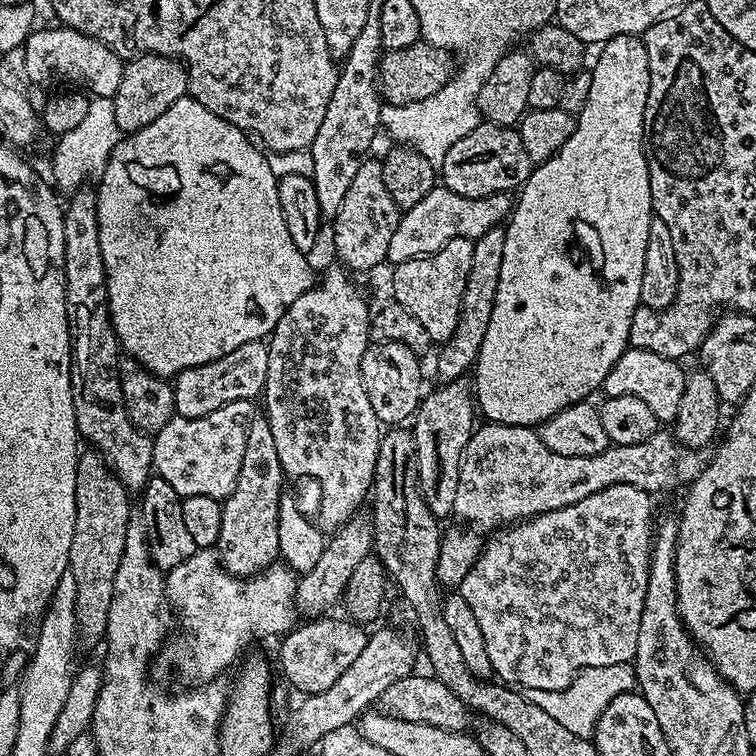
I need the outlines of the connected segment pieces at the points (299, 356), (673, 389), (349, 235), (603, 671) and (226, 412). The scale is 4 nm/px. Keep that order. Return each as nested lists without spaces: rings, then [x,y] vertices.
[[[335,266],[324,276],[324,281],[303,292],[293,304],[282,314],[278,326],[273,330],[270,339],[267,341],[268,353],[270,354],[270,370],[266,374],[266,386],[262,393],[264,400],[263,415],[267,417],[270,431],[274,434],[275,449],[278,450],[278,459],[281,463],[281,470],[285,477],[309,476],[314,483],[320,487],[320,520],[318,527],[321,532],[331,534],[341,528],[350,517],[361,511],[360,504],[369,497],[370,489],[373,487],[376,475],[376,459],[380,453],[380,437],[382,425],[374,414],[374,406],[370,406],[370,398],[366,398],[366,390],[362,386],[362,354],[367,350],[370,343],[370,307],[364,301],[364,296],[352,285],[353,277],[343,267]]]
[[[629,346],[620,355],[618,362],[614,362],[610,374],[606,374],[602,385],[603,395],[642,398],[645,409],[651,415],[653,412],[660,420],[675,421],[678,408],[682,406],[682,396],[689,378],[689,373],[684,372],[684,366],[679,360],[671,360],[650,350],[638,350]]]
[[[365,159],[360,169],[351,173],[349,180],[352,181],[336,212],[336,252],[340,255],[339,263],[353,273],[371,273],[374,266],[387,261],[390,238],[394,238],[394,230],[402,215],[394,198],[390,198],[390,190],[386,190],[383,163],[379,159],[372,159]]]
[[[631,663],[619,664],[618,666],[594,666],[582,668],[576,677],[562,690],[536,690],[534,688],[523,689],[523,696],[534,703],[541,710],[555,719],[561,726],[574,735],[591,737],[596,731],[596,723],[601,714],[618,698],[618,694],[637,691],[636,670]]]
[[[253,401],[230,402],[214,414],[202,418],[173,416],[152,441],[152,467],[181,496],[204,494],[206,498],[225,501],[238,482],[245,453],[249,417],[253,415]]]

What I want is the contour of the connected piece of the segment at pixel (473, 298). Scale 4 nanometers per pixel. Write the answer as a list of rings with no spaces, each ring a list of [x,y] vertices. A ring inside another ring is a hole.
[[[504,228],[486,230],[474,242],[474,254],[470,257],[470,274],[466,278],[466,294],[462,294],[462,306],[458,314],[458,322],[454,326],[454,334],[439,345],[435,353],[436,365],[432,372],[437,381],[447,382],[459,380],[464,371],[475,365],[478,354],[482,350],[482,338],[486,338],[486,326],[490,326],[490,313],[494,311],[494,294],[498,294],[498,274],[502,274],[502,249],[506,246]]]

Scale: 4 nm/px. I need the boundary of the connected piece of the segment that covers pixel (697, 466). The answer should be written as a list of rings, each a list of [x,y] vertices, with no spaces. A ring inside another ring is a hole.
[[[671,431],[656,432],[645,440],[637,439],[635,444],[612,444],[602,454],[570,456],[570,502],[582,502],[582,498],[590,498],[590,494],[615,484],[634,486],[649,494],[675,484],[691,485],[702,471],[702,460],[696,456],[699,455],[695,451],[681,448]]]

